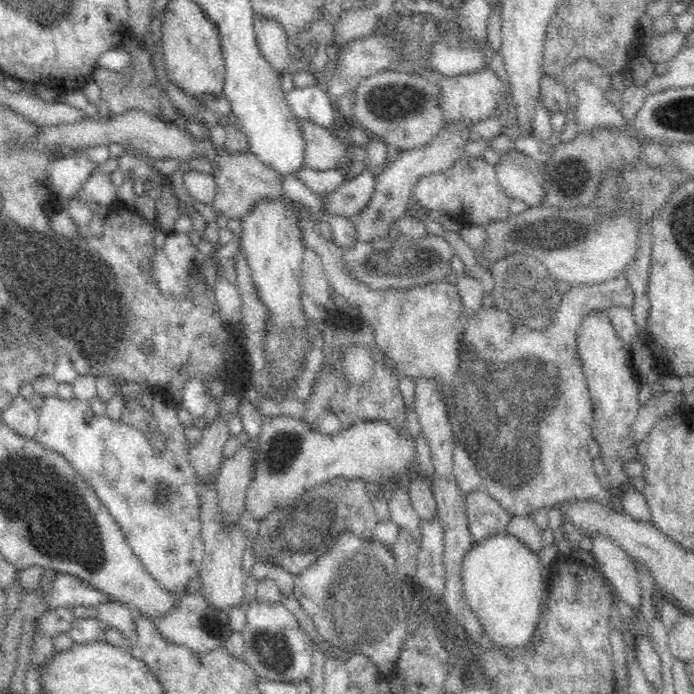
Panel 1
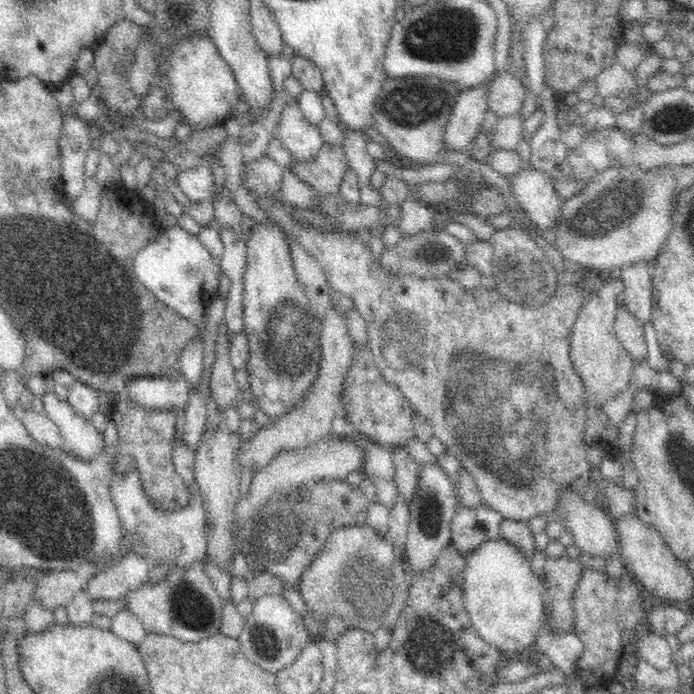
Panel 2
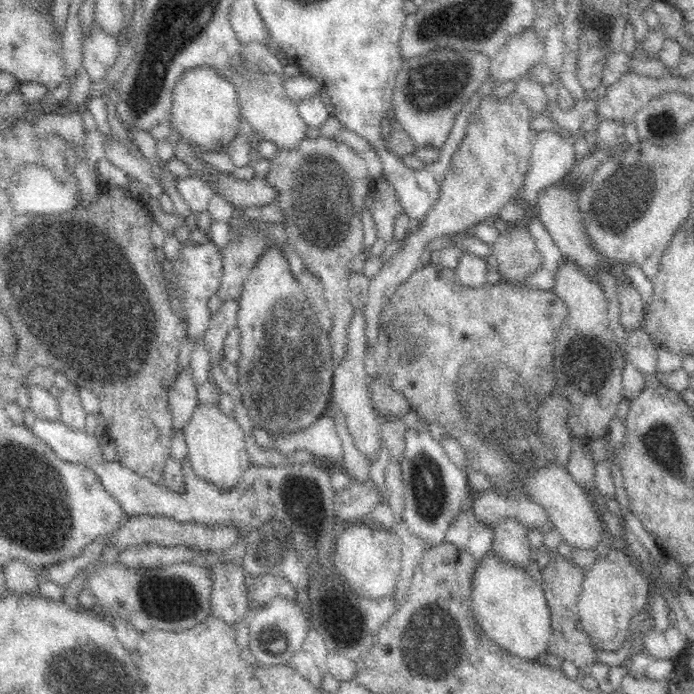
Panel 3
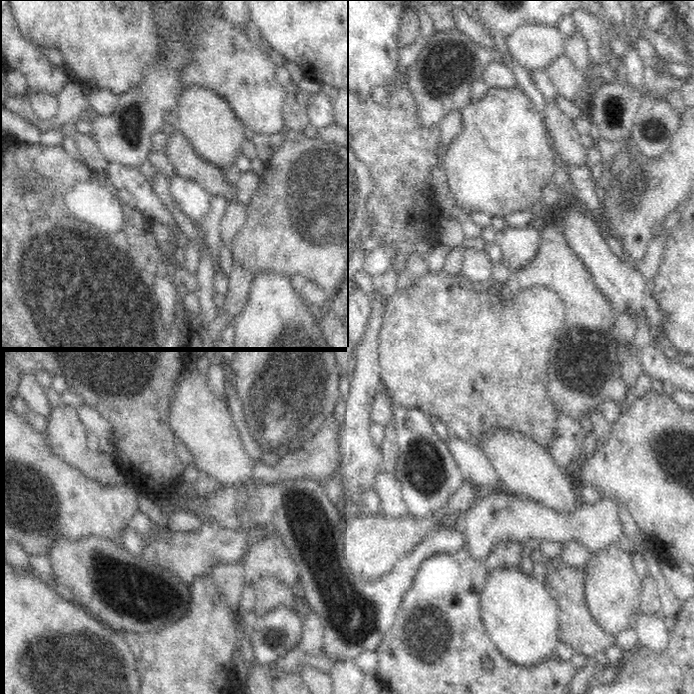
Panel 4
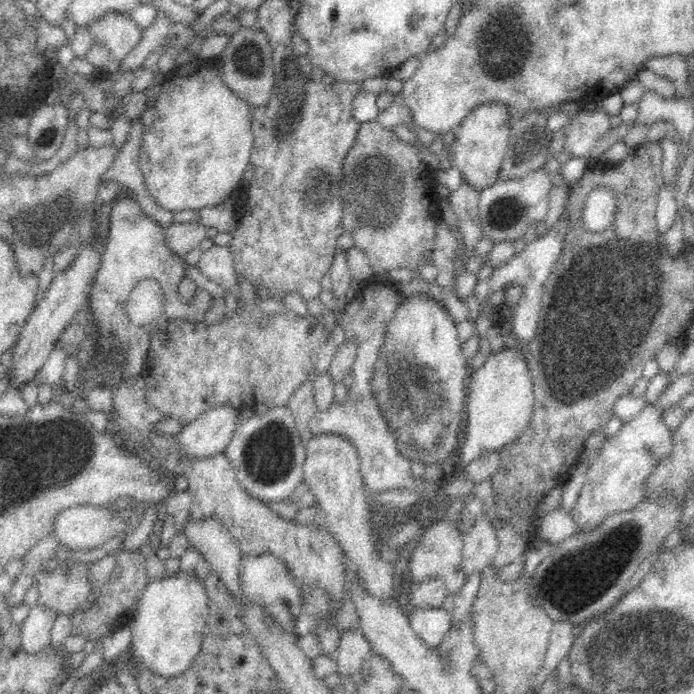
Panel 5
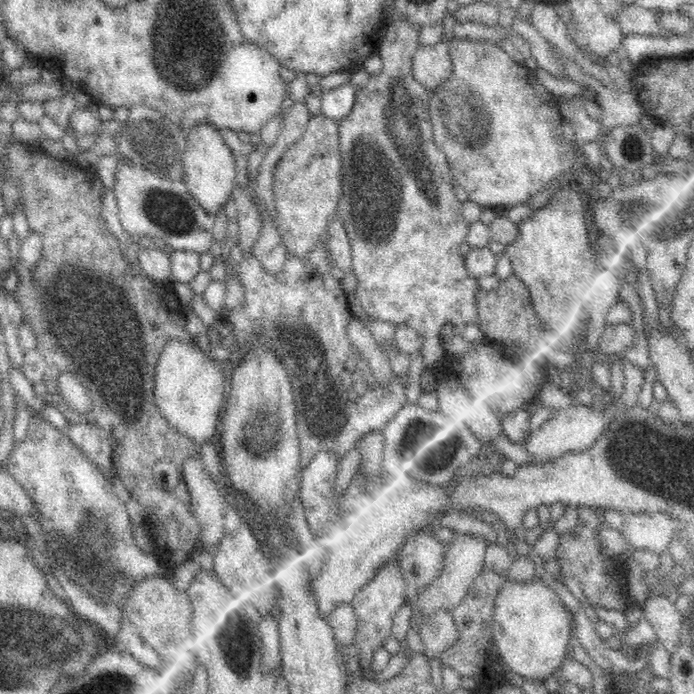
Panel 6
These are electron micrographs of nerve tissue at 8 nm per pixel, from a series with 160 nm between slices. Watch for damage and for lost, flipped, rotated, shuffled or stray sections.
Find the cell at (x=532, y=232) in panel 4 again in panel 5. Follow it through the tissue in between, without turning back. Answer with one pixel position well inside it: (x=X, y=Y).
(x=180, y=239)

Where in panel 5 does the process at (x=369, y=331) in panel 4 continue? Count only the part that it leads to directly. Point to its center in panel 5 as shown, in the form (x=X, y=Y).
(x=332, y=469)

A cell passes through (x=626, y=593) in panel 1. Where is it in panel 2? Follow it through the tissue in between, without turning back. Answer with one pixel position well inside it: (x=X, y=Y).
(x=595, y=533)

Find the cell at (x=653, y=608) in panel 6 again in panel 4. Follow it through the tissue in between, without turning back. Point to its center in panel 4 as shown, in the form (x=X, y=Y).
(x=653, y=636)

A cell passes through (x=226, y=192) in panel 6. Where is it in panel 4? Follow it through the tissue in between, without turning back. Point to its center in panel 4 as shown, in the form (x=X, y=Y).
(x=210, y=124)

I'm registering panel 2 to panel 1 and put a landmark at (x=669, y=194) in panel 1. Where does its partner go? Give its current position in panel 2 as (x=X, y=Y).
(x=669, y=191)

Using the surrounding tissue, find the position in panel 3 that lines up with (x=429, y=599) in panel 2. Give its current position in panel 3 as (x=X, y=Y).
(x=433, y=600)

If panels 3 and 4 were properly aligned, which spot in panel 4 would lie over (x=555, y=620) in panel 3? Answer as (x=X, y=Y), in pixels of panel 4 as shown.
(x=554, y=619)

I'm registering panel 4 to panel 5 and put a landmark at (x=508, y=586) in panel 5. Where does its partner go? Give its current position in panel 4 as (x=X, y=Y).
(x=189, y=590)

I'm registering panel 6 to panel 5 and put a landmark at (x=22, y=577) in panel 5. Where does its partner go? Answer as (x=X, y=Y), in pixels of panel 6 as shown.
(x=674, y=574)

